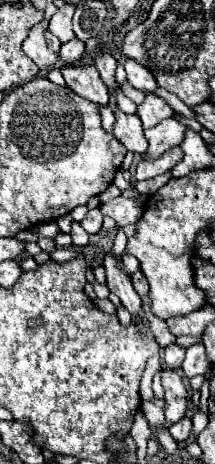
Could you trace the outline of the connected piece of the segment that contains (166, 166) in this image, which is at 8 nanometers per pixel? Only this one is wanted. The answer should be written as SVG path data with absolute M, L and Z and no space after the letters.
M172 147L160 159L142 159L136 165L136 179L152 179L156 175L172 171L172 167L182 159L182 149Z

